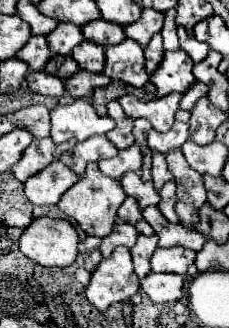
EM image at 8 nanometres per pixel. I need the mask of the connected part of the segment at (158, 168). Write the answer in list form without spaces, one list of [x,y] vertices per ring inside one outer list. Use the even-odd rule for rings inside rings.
[[[153,153],[153,169],[151,169],[151,173],[153,173],[155,189],[161,189],[167,181],[173,179],[173,175],[169,173],[169,169],[165,165],[165,155],[161,155],[161,153]]]

